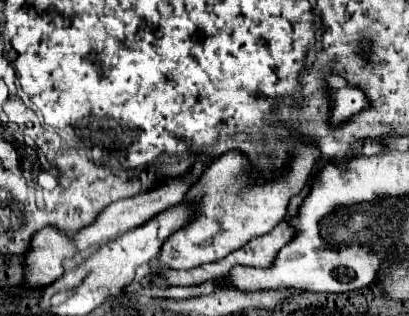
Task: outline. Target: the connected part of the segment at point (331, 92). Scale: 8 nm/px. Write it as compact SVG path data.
M346 84L344 88L326 88L326 94L330 96L330 124L344 124L350 116L356 116L358 112L370 108L370 100L366 100L366 94L360 92L358 86Z

